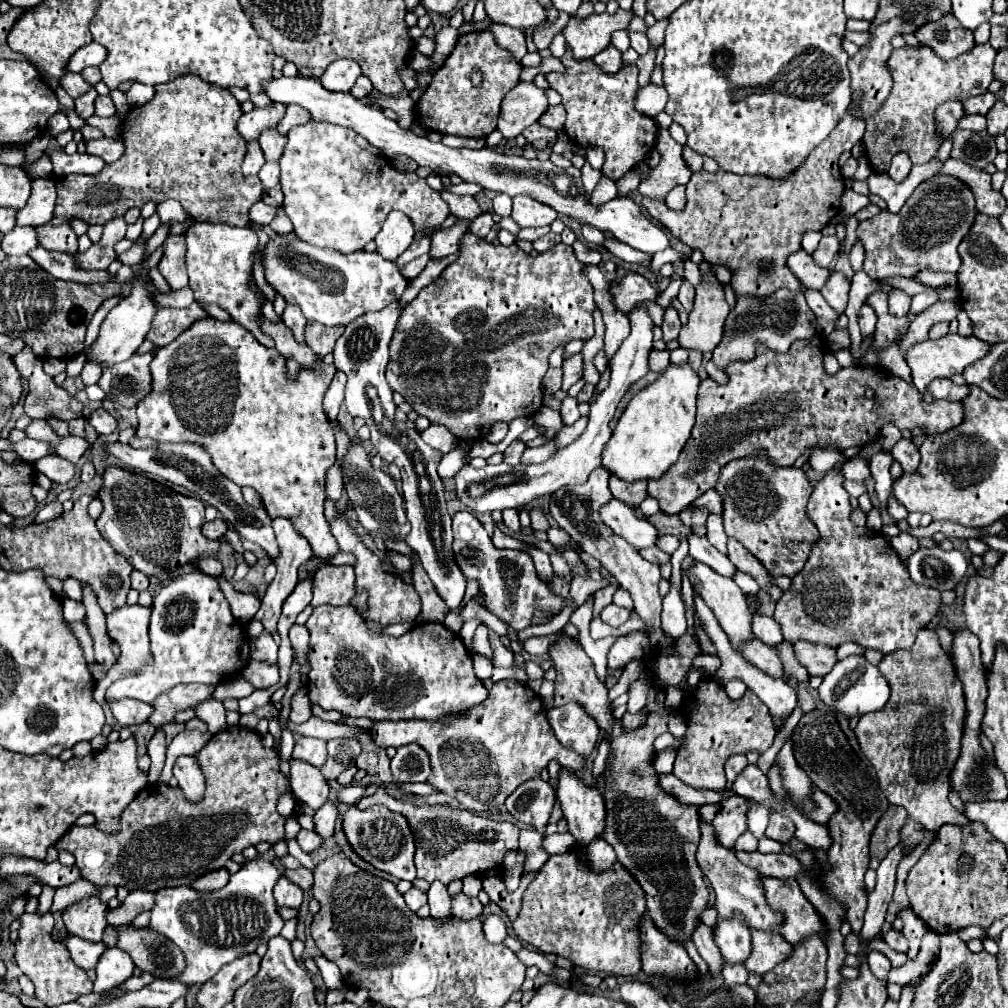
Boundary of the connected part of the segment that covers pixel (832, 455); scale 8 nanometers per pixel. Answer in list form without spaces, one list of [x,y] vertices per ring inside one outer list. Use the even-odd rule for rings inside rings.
[[[814,449],[808,457],[808,465],[820,475],[826,475],[834,465],[843,464],[845,461],[840,451],[830,451],[830,449]]]

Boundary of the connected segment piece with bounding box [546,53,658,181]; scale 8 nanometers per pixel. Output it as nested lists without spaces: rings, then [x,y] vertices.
[[[564,53],[562,63],[566,65],[566,71],[548,73],[546,79],[550,87],[562,95],[562,105],[568,113],[564,133],[574,145],[602,147],[606,153],[604,175],[616,181],[634,167],[638,167],[656,147],[656,121],[634,111],[634,99],[638,91],[638,67],[624,65],[620,73],[608,75],[600,71],[600,67],[592,59],[576,61],[570,53]]]

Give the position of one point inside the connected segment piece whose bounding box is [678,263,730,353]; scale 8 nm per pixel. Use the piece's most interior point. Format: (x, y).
(703, 332)

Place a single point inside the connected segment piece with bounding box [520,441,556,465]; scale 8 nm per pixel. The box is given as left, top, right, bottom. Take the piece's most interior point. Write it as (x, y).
(533, 454)

